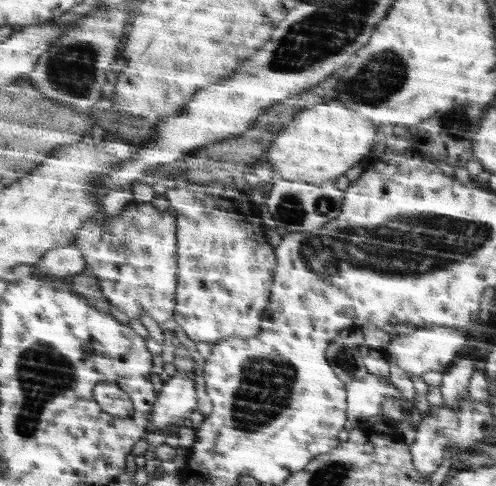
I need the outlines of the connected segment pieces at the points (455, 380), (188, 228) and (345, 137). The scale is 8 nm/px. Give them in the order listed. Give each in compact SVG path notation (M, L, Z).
M462 357L457 362L452 362L452 366L442 372L442 382L438 390L442 394L444 404L457 407L461 398L468 394L475 366L476 360Z
M234 184L169 186L165 196L177 212L179 226L181 280L175 324L179 324L194 342L208 342L213 346L228 337L256 336L261 331L261 318L270 298L270 285L277 266L275 248L266 240L266 228L262 224L259 205L248 200L248 194L244 196Z
M330 99L323 104L300 110L276 136L276 142L267 150L274 174L282 180L302 180L310 184L334 181L360 162L374 146L376 128L368 118Z

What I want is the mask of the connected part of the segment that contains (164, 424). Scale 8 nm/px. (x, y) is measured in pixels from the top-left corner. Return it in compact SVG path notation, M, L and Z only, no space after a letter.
M186 373L173 376L164 384L164 392L156 404L152 424L156 429L166 430L170 424L178 424L190 418L198 408L198 384Z

